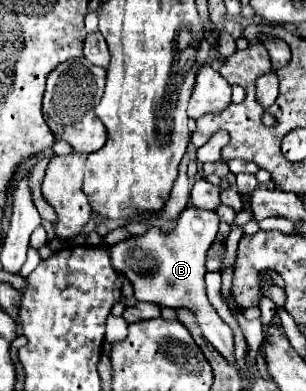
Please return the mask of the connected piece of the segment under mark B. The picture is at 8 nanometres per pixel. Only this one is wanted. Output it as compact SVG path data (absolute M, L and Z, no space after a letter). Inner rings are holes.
M187 207L181 211L177 225L171 233L163 235L155 229L147 231L145 235L135 237L133 241L129 241L131 247L139 249L153 249L157 245L161 245L161 257L151 257L157 261L157 269L153 273L147 271L137 271L131 267L123 267L123 271L119 271L121 275L125 275L135 289L135 299L137 301L151 301L151 303L161 303L167 305L171 309L175 307L187 307L195 313L197 323L203 329L203 337L233 365L237 367L235 361L235 347L233 347L233 331L227 323L223 323L223 319L217 315L217 311L213 309L213 305L209 303L207 295L205 295L205 255L207 249L211 247L211 243L215 241L219 229L219 217L215 211L203 211L203 209L195 209L195 207Z

